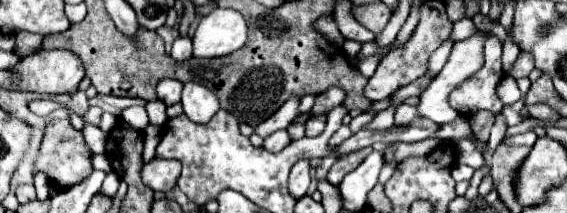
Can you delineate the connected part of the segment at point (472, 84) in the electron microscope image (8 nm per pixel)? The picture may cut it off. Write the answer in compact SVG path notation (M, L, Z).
M478 30L478 32L484 34L484 66L476 74L472 74L468 80L464 80L460 86L456 86L452 90L452 94L450 94L448 100L450 100L450 106L456 108L462 116L470 116L470 114L476 114L480 110L488 110L488 112L492 112L496 116L504 108L504 104L496 96L496 86L504 78L504 68L502 68L502 42L492 32L486 32L486 30Z

